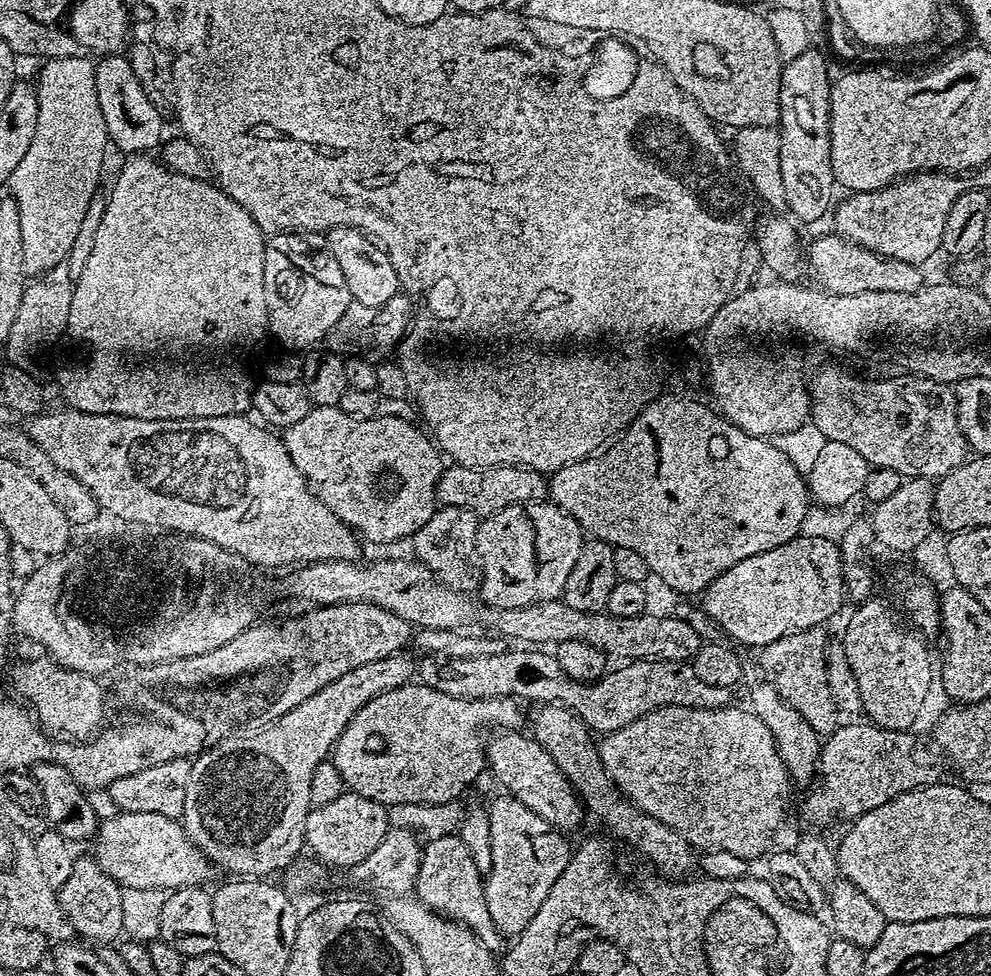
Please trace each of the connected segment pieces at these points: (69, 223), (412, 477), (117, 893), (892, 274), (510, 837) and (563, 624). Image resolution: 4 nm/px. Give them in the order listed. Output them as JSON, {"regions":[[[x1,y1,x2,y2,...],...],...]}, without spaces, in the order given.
{"regions":[[[83,54,81,56,62,57,60,59,52,58,45,64,48,65,41,70,40,81,34,84,38,104,37,128,34,130,34,138,30,142,30,148,26,151,26,156,22,159,22,162,19,163,14,177,14,187,16,186,14,199,20,211,20,221,22,222,22,262,25,269,32,274,49,272,54,266,67,261,70,254,70,246,74,246,74,238,78,238,78,229,82,226,82,218,86,218,86,210,90,206,90,198,98,191,99,184,96,183,100,180,100,167,104,164,104,151,110,148,106,122,103,120,102,107,99,106,98,100,98,89,95,86,95,63,87,55]],[[313,407,306,414,306,418,302,418,302,422,298,422,293,428,287,429,283,433,282,439,290,458,298,470,308,479,309,485,314,489,320,500,323,501,326,507,338,517,343,524,354,529,365,541,373,540,376,544,384,544,387,540,400,540,411,537,428,519,430,519,436,511,438,511,438,501,436,497,436,484,440,480,440,475,446,468,445,461,442,459,442,453,434,443,433,437,427,431,419,432,416,429,417,425,410,420,402,418,394,418,393,416,376,415,372,420,359,420,358,418,350,418,346,414,342,414,339,407,335,408,318,408]],[[81,855,75,860,70,878,57,891,57,900,77,935,108,944,123,933,122,891,121,885,102,870,95,857]],[[820,236,806,248,806,264,817,276,819,287,834,295,867,294,870,291,889,291,891,293,914,295,925,287,924,268,919,264,902,262,898,258,879,256,858,246,850,244,843,236]],[[509,794,501,795,493,802,492,808,487,809,490,838,492,839,493,864,491,872,487,873,484,884,484,903,487,919,501,933,515,938,524,931,524,927,528,925,530,918,534,918,534,914,538,914,546,894,550,894,554,882,558,882,566,862,564,858,550,858,550,856,556,856,560,852,556,839,562,835,561,829,555,827,551,820,544,820,534,810,528,809,515,797]],[[551,600,546,603,531,604,528,607,506,607,489,608,484,610,485,620,499,632,501,637,530,646,548,646,544,644,557,644,562,641,586,641,596,648,602,649,611,657,618,656,621,660,633,659,660,659,664,661,678,661,680,663,695,659,698,649,704,643,699,634,692,629,690,624,671,615,652,616,645,614,634,618,612,618,607,613,586,613,582,611,573,612,570,606,566,606,564,601]]]}

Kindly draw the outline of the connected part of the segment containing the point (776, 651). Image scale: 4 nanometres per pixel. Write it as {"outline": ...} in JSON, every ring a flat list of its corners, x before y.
{"outline":[[821,625,788,632,761,647,759,673,772,684,779,696,822,738,830,736,840,725,840,713,830,694,826,679,825,648,829,635]]}

